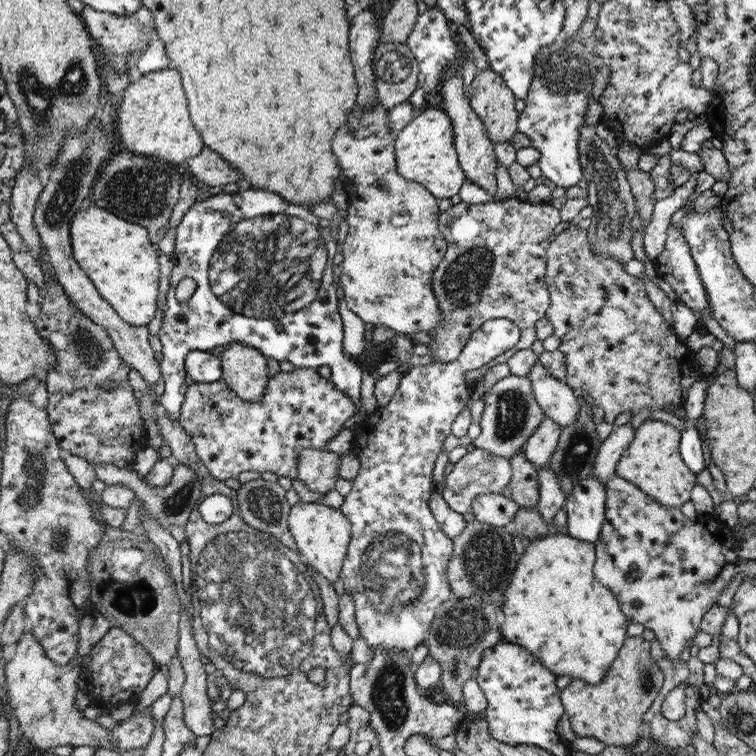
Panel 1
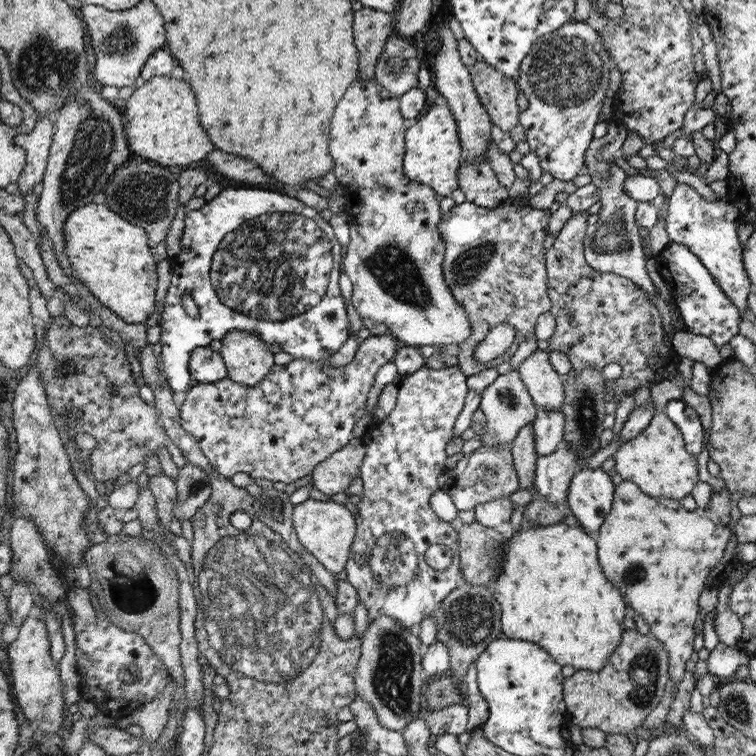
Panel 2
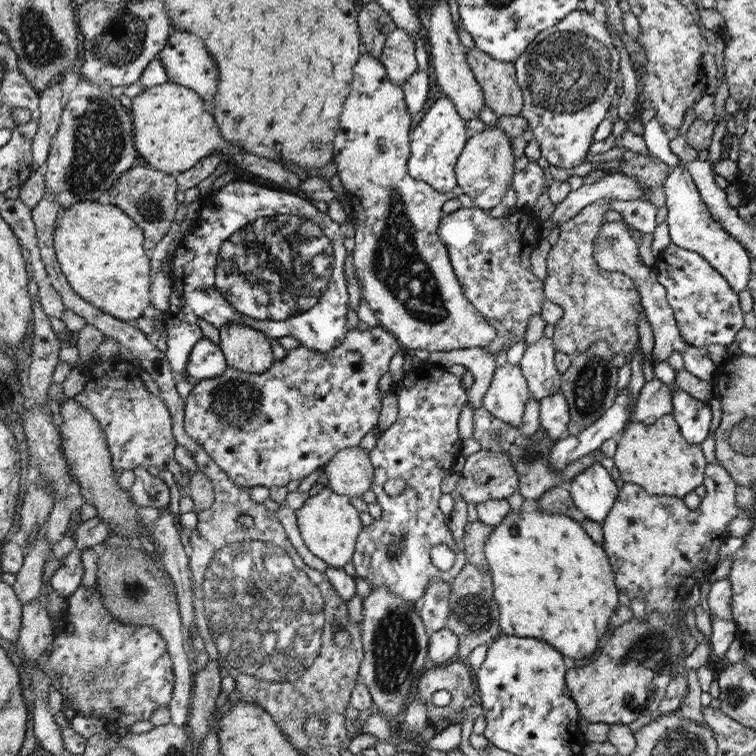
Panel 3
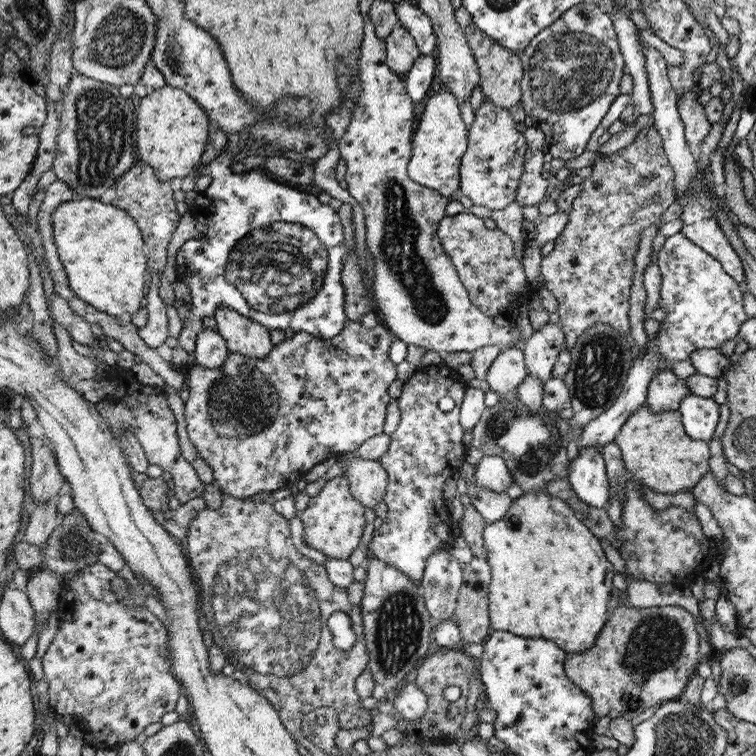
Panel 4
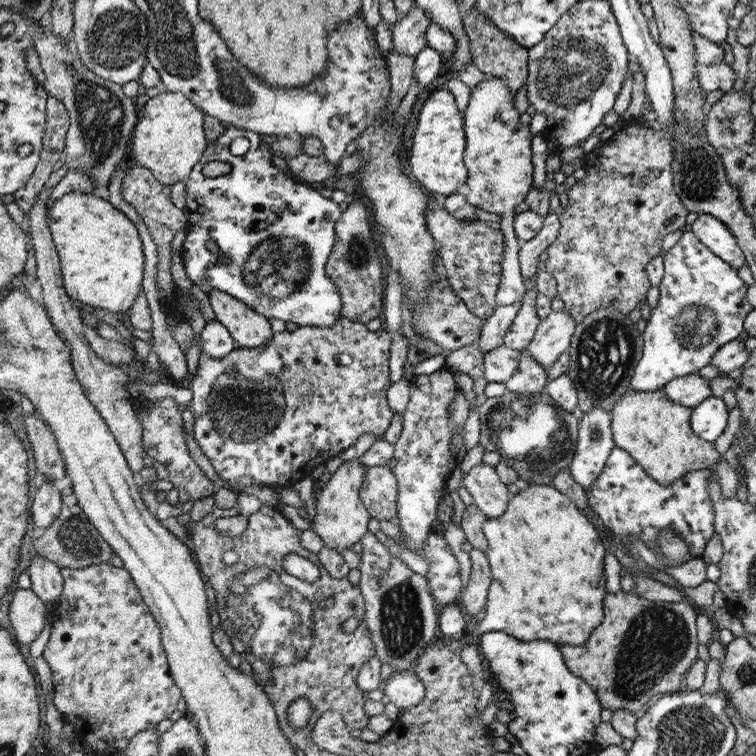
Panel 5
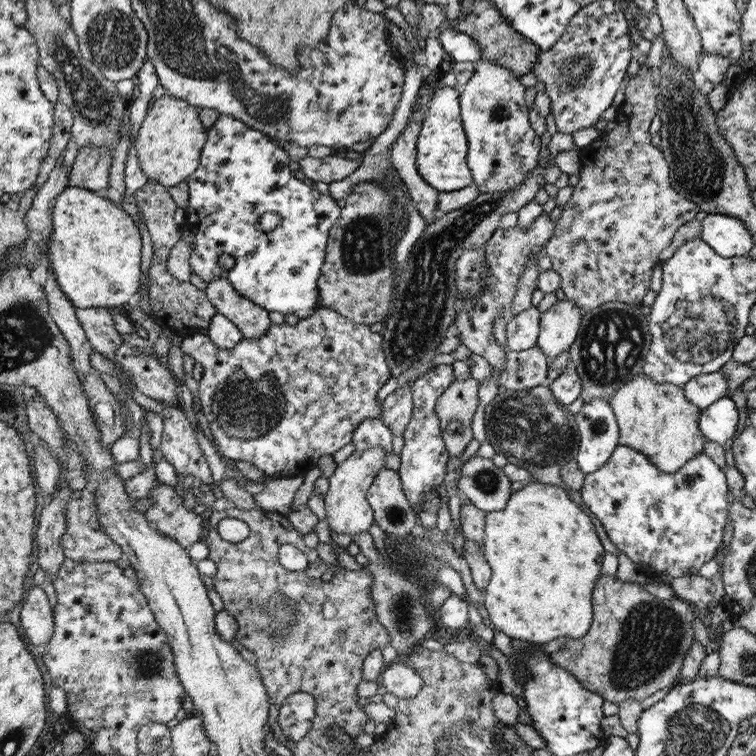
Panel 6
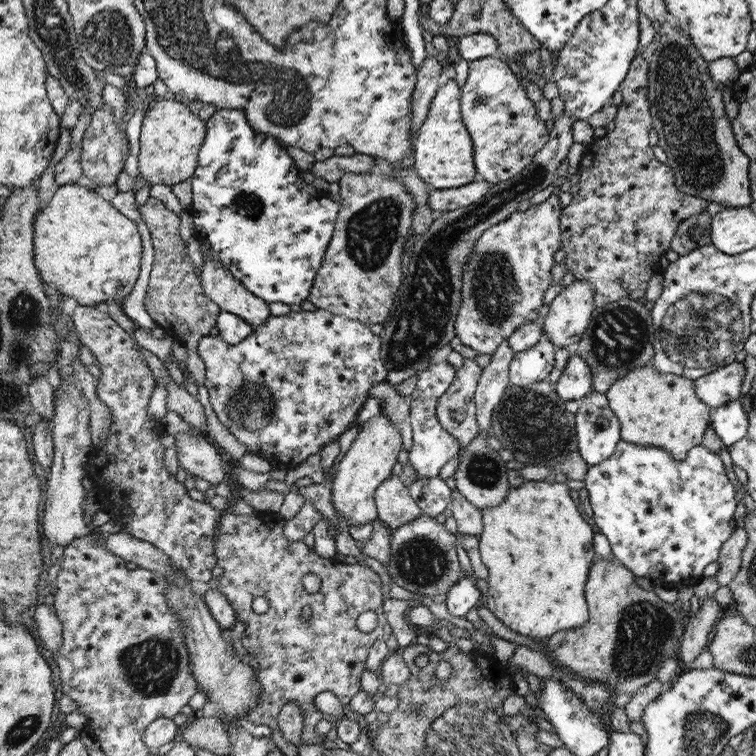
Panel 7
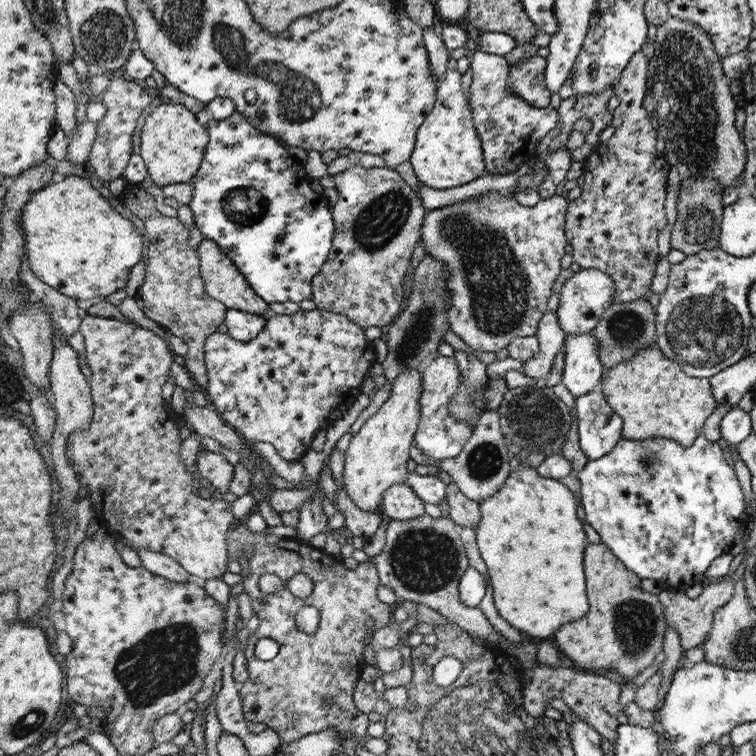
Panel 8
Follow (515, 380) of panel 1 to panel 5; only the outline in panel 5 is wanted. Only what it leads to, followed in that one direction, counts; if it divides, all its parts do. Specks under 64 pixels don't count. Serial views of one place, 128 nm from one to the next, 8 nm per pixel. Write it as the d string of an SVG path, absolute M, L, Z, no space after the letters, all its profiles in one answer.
M501 345L483 353L484 378L487 382L504 383L515 373L520 350Z

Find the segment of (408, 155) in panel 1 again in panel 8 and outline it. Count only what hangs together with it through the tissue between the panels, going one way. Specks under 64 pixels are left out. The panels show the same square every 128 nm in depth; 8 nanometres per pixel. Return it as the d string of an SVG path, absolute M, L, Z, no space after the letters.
M448 69L437 86L436 101L432 111L418 128L416 142L409 158L415 175L426 186L446 190L468 184L486 173L480 136L472 122L473 114L467 106L467 96L462 88L457 70Z

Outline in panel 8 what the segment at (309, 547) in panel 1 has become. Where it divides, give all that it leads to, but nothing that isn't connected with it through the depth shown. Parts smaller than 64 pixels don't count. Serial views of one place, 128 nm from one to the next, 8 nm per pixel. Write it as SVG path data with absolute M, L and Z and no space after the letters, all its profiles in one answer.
M422 368L400 373L392 382L391 393L380 409L355 433L345 450L343 481L348 496L366 512L378 512L383 494L393 484L405 483L410 446L421 421Z

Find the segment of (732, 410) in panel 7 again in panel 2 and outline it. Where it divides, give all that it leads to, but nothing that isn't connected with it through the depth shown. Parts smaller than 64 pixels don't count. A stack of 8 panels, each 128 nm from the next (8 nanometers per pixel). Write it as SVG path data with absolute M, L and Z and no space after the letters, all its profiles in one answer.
M678 399L670 400L664 411L681 430L687 451L694 456L700 453L704 444L705 429L696 410L688 406L683 399Z

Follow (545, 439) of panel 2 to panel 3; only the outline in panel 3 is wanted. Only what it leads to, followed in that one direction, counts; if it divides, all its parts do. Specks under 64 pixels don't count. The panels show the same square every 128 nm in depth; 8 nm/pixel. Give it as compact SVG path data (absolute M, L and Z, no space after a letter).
M559 390L550 396L545 396L539 403L541 430L546 431L549 438L555 441L568 436L570 409L564 393Z

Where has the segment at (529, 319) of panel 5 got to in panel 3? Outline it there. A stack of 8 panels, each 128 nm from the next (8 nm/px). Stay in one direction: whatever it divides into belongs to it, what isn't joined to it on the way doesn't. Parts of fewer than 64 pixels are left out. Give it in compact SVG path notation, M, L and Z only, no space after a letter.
M362 51L352 72L352 85L342 106L333 145L333 161L352 207L351 222L356 229L353 249L354 268L364 299L372 309L380 326L391 332L402 349L411 351L448 351L484 348L499 339L497 330L466 298L452 268L446 245L440 240L437 228L441 223L442 208L449 199L457 198L458 188L441 194L429 184L412 178L407 171L411 155L411 114L404 102L401 86L388 80L386 68L379 57Z

